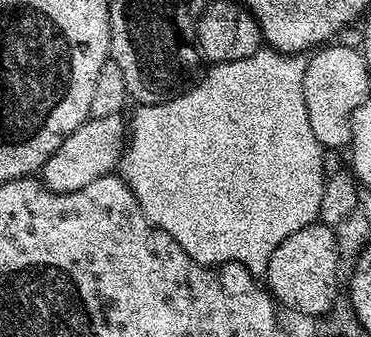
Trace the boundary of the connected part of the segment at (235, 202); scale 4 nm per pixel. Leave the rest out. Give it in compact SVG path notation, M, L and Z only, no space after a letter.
M262 47L255 55L247 59L235 59L222 65L213 65L205 78L202 76L200 80L189 86L186 93L181 93L167 103L137 105L134 108L133 122L130 120L127 125L127 148L123 154L123 169L125 165L123 180L132 187L145 218L155 228L171 235L171 239L175 239L175 243L179 243L183 251L187 251L187 255L195 259L195 263L220 267L229 261L234 261L247 267L247 271L251 274L268 274L271 255L275 255L275 247L279 247L279 243L283 243L287 235L295 235L295 231L303 231L303 227L314 224L320 218L327 172L325 173L323 146L311 131L308 111L305 110L305 65L304 56L278 53L275 49Z

